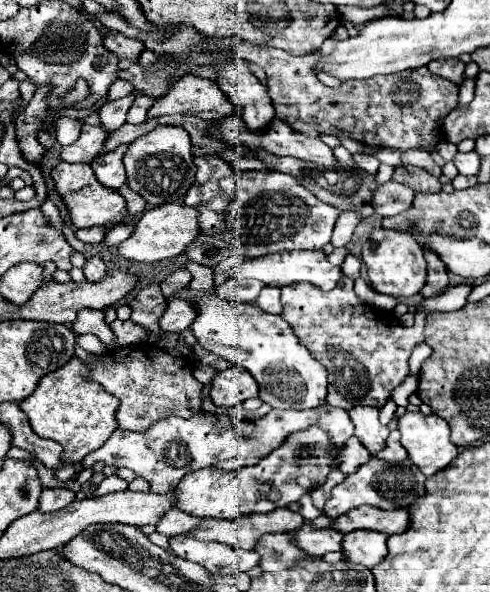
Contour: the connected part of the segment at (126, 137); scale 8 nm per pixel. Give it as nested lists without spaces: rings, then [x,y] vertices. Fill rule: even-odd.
[[[148,118],[146,122],[142,122],[142,124],[138,124],[138,126],[134,126],[134,124],[124,124],[124,126],[120,126],[118,130],[114,130],[114,132],[108,134],[108,138],[106,138],[104,148],[100,150],[100,154],[108,152],[110,148],[116,148],[116,146],[120,146],[120,144],[130,144],[130,142],[134,142],[138,136],[144,136],[146,132],[154,130],[156,124],[158,124],[158,118]]]

